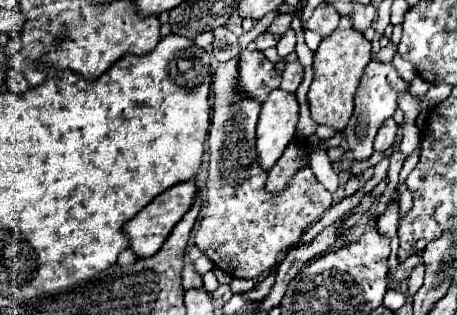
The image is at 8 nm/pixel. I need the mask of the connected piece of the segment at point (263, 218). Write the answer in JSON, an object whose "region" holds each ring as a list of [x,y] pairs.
{"region":[[[238,57],[220,63],[212,77],[214,107],[208,137],[208,205],[204,217],[198,221],[194,243],[228,275],[256,279],[274,267],[280,251],[296,245],[304,229],[322,217],[322,213],[332,205],[332,195],[314,177],[310,167],[298,169],[278,197],[272,197],[266,191],[268,171],[262,169],[256,153],[256,121],[260,103],[246,95],[238,83]]]}

